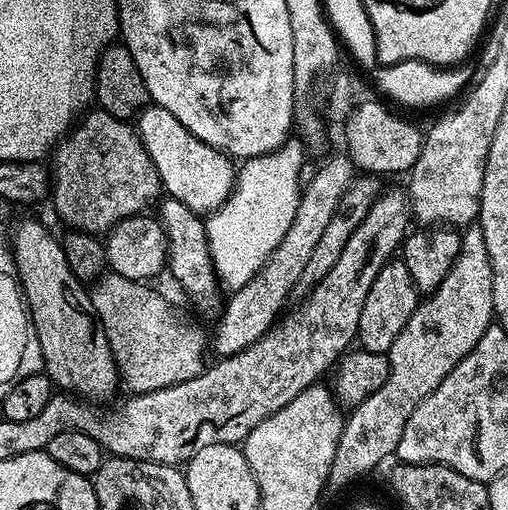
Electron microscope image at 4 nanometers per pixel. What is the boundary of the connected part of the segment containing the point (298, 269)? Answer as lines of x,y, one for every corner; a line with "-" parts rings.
340,152
333,158
326,159
309,182
307,179
300,196
298,212
294,212
294,224
290,224
286,236
282,236
282,244
274,248
264,267
243,288
235,291
231,295
232,299
229,302
227,299
223,307
224,319
217,324
216,335
213,338
211,335
210,338
211,349
213,346
220,358
241,354
247,346
258,341
271,326
276,325
282,311
289,305
287,302
292,298
294,284
298,284
298,276
302,276
306,269
306,263
314,247
318,245
318,239
322,237
326,224
330,224
330,216
334,216
338,200
342,200
353,177
354,167
351,158
347,153

